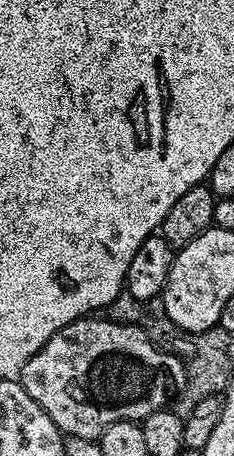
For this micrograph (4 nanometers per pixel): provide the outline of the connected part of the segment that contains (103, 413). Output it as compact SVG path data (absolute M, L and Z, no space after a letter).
M87 316L60 328L60 332L24 364L16 378L22 383L24 392L52 416L63 435L97 440L104 428L117 422L141 423L152 412L163 409L168 399L183 389L187 367L176 355L165 352L163 347L151 342L141 325L129 326L126 320L111 320L106 316Z

